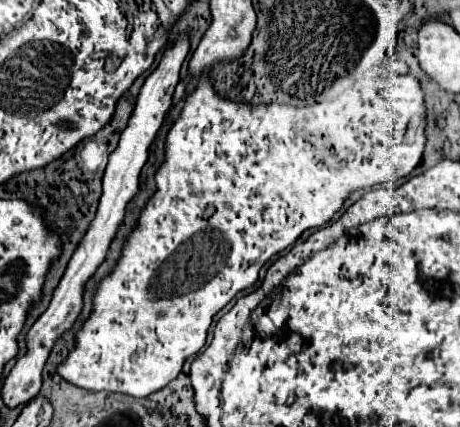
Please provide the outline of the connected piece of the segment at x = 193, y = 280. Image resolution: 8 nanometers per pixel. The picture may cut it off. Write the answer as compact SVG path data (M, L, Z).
M380 70L364 74L348 92L340 94L330 102L318 102L312 106L290 106L290 104L244 104L234 102L220 96L212 84L212 76L204 72L200 84L194 88L192 94L186 96L184 108L180 116L174 120L172 128L164 140L164 162L158 166L154 180L156 192L146 202L140 212L140 218L134 230L126 236L122 246L122 254L108 276L100 280L96 286L96 294L92 298L92 312L86 322L76 332L76 344L68 352L68 358L56 366L56 374L84 390L92 392L122 392L134 398L146 398L152 392L162 390L168 386L182 370L184 360L194 356L204 344L208 336L208 328L216 312L220 312L238 292L250 288L258 280L260 268L278 252L292 246L306 230L324 226L348 200L354 190L372 188L378 184L392 184L404 176L408 176L422 160L422 152L426 146L426 106L424 106L424 92L418 78L410 74L396 74L392 70Z

